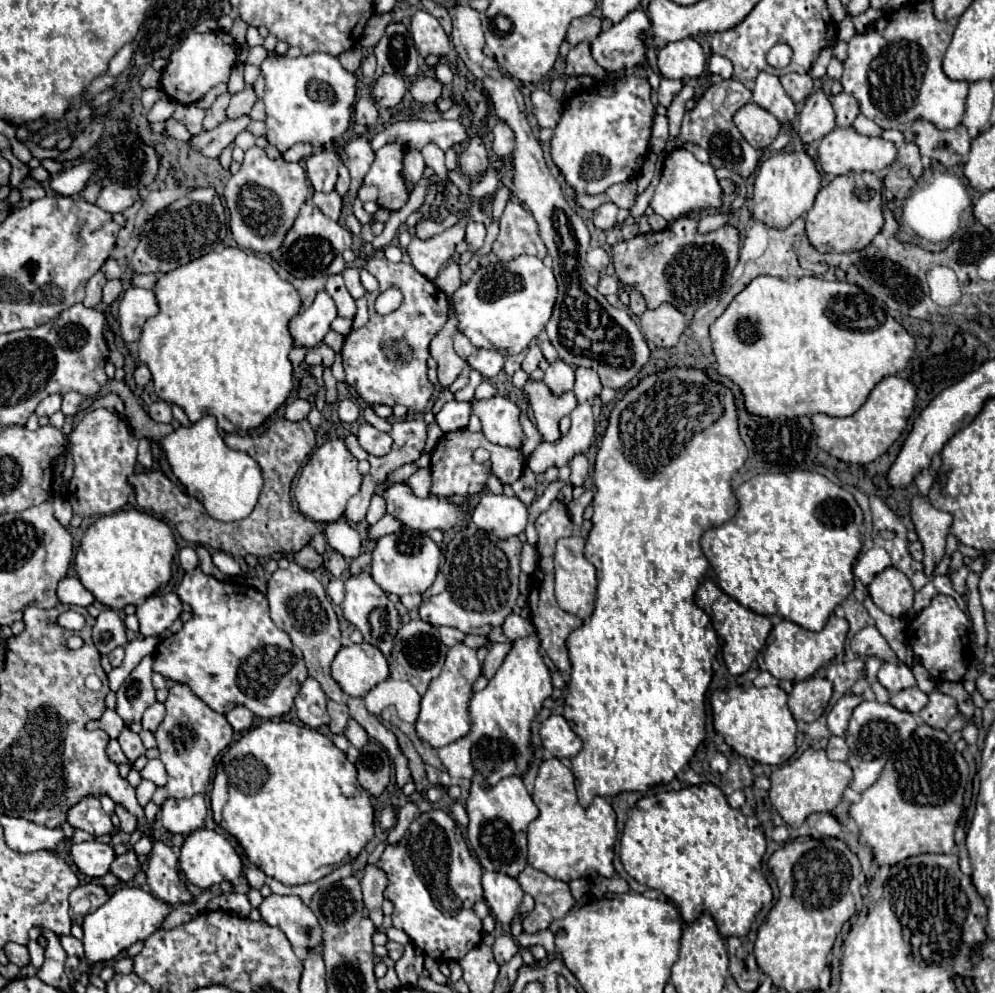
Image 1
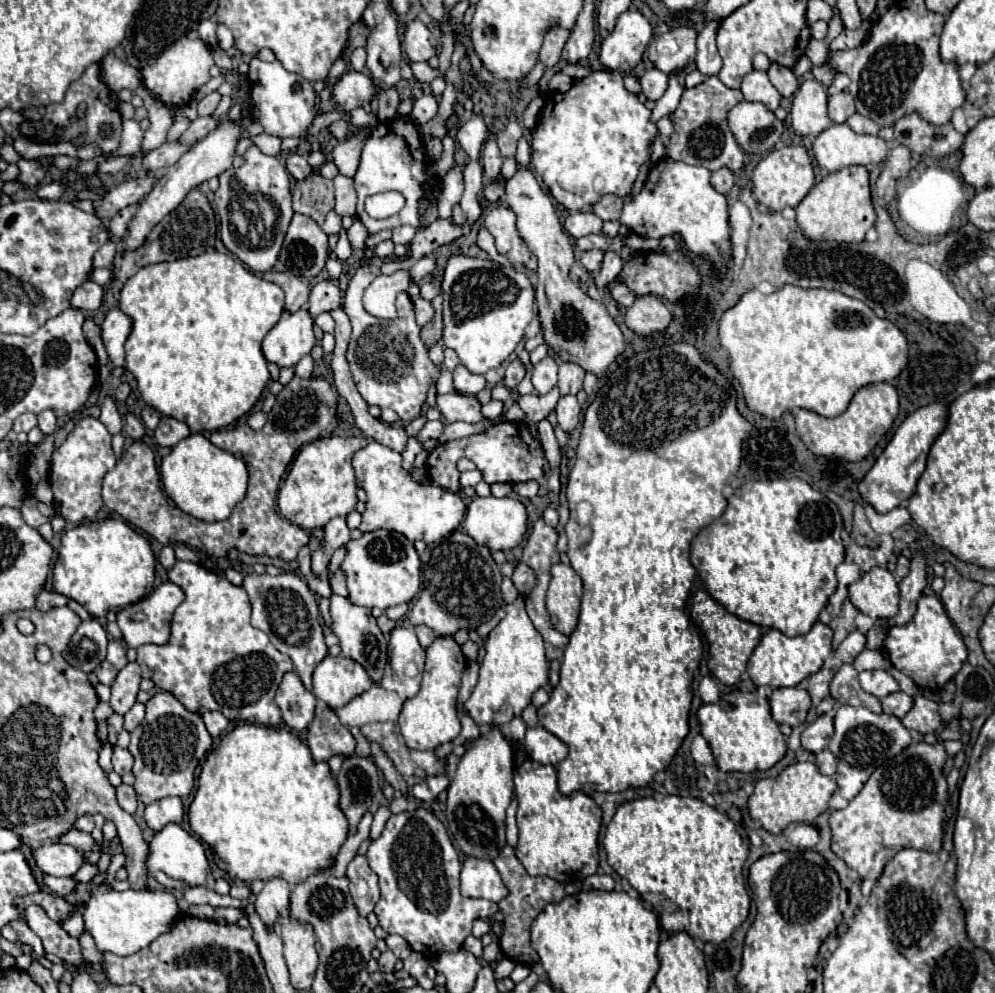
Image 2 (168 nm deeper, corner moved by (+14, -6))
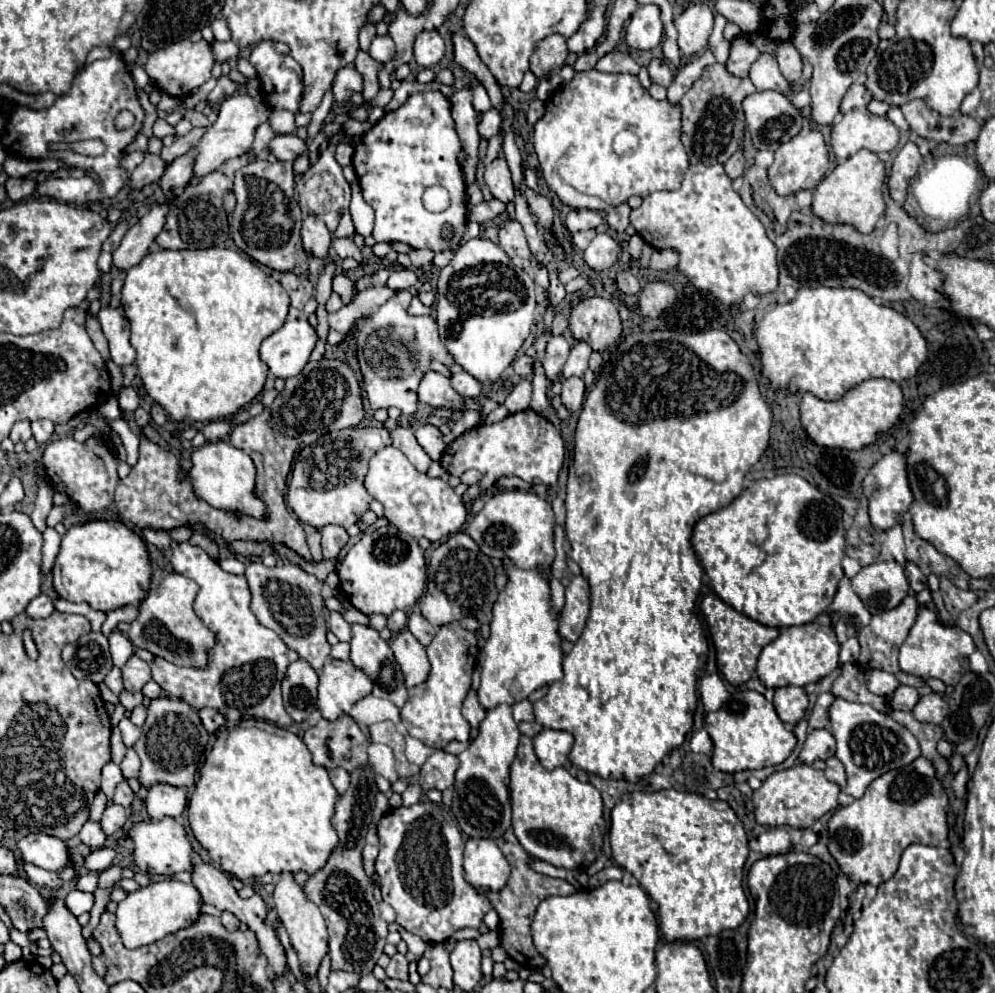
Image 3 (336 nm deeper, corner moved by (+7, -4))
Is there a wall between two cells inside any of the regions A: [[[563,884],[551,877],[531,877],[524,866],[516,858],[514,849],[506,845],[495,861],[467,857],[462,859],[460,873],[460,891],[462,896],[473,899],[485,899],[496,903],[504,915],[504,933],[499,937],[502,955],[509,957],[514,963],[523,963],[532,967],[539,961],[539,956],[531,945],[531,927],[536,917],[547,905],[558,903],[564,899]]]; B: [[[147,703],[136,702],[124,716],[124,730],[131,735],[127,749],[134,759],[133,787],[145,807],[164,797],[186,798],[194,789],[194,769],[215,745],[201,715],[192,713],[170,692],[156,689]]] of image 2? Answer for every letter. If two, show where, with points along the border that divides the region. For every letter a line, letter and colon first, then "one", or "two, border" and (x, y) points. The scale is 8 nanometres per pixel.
A: two, border (493, 862), (501, 881), (508, 891), (496, 903)
B: two, border (145, 705), (143, 718), (130, 732)

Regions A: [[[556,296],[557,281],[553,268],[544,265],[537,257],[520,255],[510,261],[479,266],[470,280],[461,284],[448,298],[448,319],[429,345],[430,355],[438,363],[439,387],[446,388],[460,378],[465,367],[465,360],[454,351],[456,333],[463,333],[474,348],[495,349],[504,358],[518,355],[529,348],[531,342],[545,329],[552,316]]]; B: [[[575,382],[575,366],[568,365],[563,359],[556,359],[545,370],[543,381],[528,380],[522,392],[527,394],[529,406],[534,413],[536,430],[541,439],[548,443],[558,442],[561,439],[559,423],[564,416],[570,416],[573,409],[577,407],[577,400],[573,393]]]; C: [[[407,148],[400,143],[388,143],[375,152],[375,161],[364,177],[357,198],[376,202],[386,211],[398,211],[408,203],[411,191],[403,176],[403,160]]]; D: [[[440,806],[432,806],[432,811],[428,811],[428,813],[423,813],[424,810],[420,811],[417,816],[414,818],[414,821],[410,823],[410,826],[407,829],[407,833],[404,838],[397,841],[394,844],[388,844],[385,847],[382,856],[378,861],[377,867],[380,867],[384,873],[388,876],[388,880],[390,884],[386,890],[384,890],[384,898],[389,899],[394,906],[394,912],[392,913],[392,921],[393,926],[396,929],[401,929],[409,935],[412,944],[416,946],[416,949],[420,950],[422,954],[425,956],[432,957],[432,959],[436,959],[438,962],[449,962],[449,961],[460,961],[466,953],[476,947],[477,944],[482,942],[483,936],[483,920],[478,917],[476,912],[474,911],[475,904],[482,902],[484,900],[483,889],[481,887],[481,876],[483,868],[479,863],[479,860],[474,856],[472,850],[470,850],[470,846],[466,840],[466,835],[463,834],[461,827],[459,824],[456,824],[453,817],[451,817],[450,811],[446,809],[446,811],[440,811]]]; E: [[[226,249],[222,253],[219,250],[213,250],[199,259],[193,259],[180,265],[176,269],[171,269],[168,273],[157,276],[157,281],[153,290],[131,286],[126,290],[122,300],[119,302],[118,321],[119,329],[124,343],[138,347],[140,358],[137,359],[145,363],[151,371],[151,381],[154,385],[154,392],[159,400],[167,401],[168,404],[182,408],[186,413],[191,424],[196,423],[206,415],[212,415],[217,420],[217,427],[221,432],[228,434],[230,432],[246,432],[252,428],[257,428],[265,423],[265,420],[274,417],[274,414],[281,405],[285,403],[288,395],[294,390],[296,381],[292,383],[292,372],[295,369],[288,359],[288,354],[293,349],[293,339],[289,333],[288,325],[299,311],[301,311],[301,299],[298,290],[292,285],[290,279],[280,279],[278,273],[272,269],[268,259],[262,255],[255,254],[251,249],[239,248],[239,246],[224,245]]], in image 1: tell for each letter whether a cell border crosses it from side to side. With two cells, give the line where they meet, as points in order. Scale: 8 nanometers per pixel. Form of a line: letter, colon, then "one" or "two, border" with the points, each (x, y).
A: two, border (451, 297), (452, 306), (458, 318), (459, 331)
B: two, border (542, 382), (554, 393), (560, 394), (565, 390), (572, 390)
C: two, border (363, 184), (370, 184), (376, 188), (376, 201)
D: one
E: two, border (153, 289), (158, 310), (143, 324), (139, 338), (135, 343)

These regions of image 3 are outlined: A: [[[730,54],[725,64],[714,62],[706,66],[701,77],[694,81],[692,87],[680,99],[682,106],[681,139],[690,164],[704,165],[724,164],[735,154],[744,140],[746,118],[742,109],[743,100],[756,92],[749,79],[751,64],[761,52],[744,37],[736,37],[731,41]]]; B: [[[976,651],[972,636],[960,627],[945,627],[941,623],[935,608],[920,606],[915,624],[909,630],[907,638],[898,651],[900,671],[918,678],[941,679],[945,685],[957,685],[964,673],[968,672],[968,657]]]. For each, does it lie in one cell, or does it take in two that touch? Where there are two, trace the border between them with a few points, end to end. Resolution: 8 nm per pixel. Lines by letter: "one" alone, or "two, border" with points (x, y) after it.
A: two, border (724, 64), (735, 75), (747, 77)
B: one

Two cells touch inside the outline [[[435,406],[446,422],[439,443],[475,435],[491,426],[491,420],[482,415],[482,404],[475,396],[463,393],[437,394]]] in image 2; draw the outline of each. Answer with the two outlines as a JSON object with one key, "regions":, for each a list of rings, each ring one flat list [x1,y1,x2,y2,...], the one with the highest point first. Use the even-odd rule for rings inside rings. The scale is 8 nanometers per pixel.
{"regions":[[[463,393,437,394,435,406,441,411,442,420,446,423,462,421,476,425,484,422,482,404,475,396]],[[485,420,484,422,472,425,470,423,455,421,455,423,446,423,444,432,438,438,439,443,446,443,456,439,468,437,469,435,475,435,478,432,482,432,491,426,491,420]]]}

